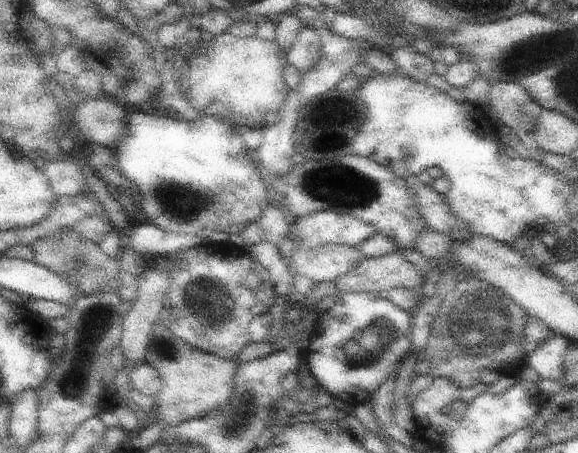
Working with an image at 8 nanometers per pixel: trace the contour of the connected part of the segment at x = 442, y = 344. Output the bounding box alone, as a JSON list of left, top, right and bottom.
[421,281,527,389]

